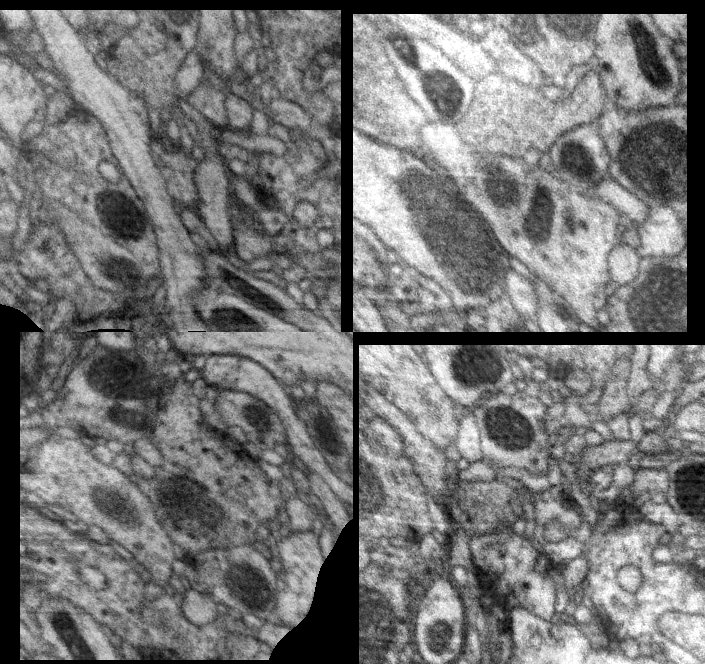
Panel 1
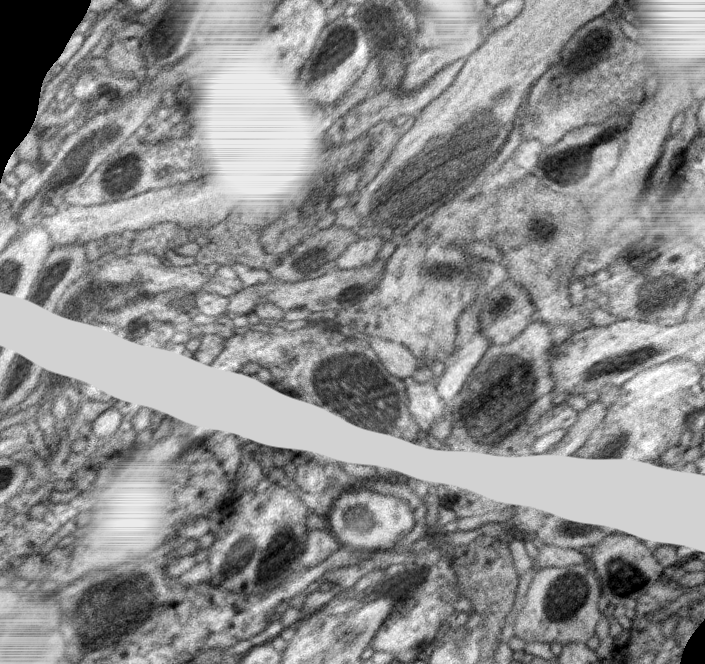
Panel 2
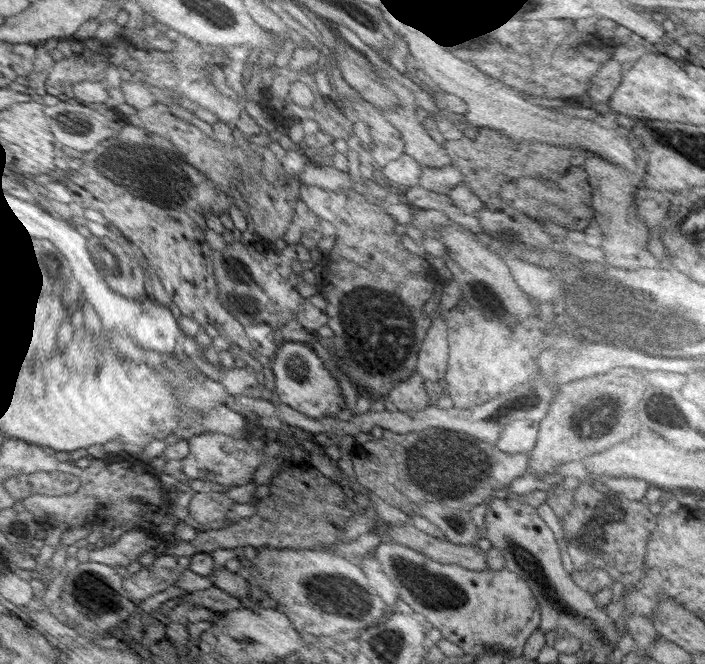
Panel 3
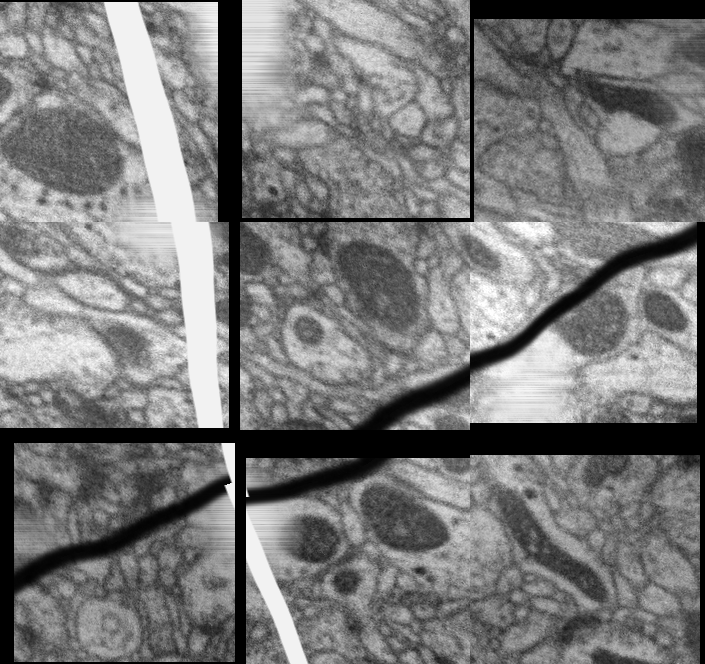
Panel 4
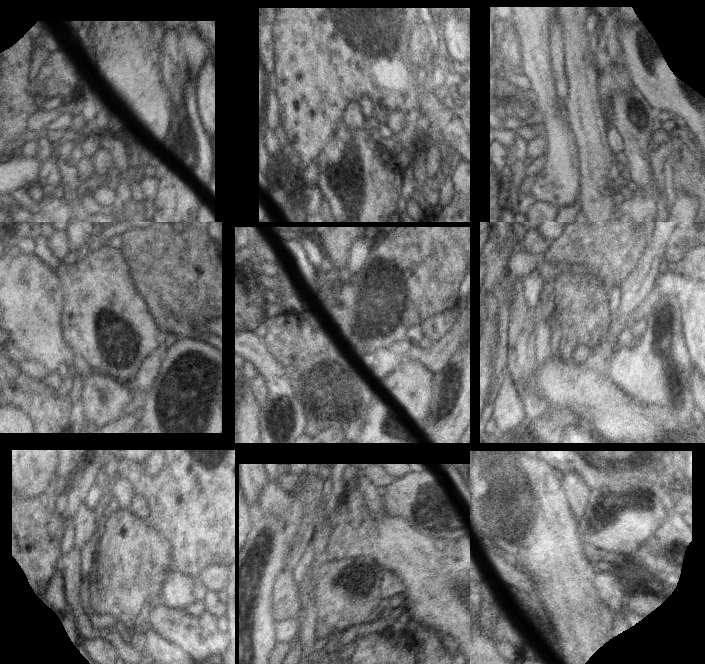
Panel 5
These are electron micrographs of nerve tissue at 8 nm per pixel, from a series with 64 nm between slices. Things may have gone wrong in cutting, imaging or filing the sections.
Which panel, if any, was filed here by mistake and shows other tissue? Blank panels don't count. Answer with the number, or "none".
none

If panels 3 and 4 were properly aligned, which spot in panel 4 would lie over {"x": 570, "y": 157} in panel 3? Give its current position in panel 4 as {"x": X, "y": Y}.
{"x": 542, "y": 121}

